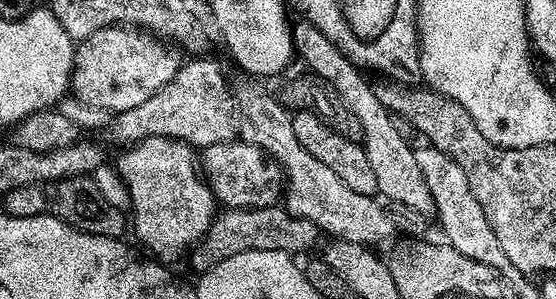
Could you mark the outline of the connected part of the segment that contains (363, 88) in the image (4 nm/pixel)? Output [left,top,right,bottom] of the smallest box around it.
[293,18,435,217]

